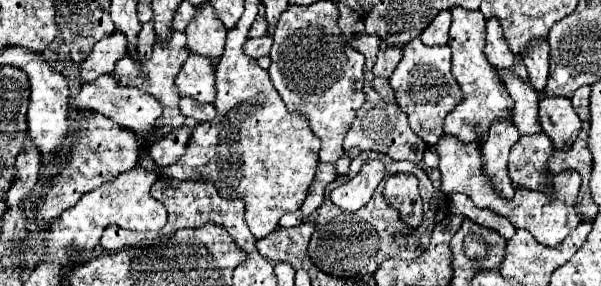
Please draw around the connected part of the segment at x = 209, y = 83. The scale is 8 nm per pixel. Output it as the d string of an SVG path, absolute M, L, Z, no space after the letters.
M190 53L176 75L176 85L180 95L188 95L202 103L212 103L216 97L216 71L212 59Z

